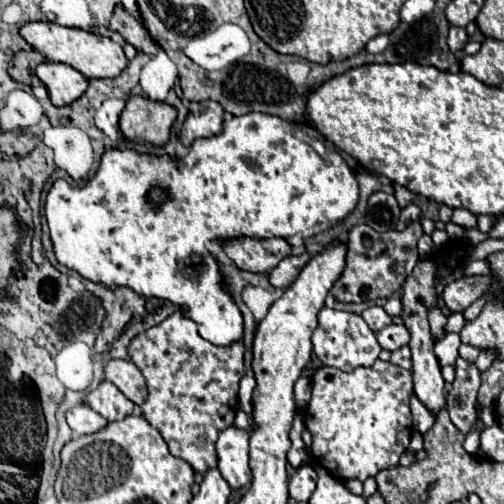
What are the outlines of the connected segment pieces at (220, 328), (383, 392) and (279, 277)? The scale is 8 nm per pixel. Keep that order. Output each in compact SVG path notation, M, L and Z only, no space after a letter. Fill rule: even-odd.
M246 113L242 117L232 117L228 121L224 121L224 131L216 137L208 137L208 139L196 139L190 145L190 153L180 159L180 161L172 161L168 155L164 157L150 157L150 155L140 155L132 149L108 149L102 155L102 163L98 173L94 175L94 179L90 179L84 187L70 187L64 179L58 179L48 197L46 197L46 219L48 219L48 227L50 227L50 235L52 235L52 243L54 243L54 253L58 257L58 261L70 269L76 269L82 277L94 281L94 283L104 283L108 287L132 287L136 293L144 295L144 297L158 297L158 299L168 299L172 303L176 303L178 307L184 309L184 315L190 317L192 321L196 321L200 327L200 335L204 339L208 339L214 345L226 347L232 345L236 341L242 339L242 315L240 309L236 307L232 295L224 289L224 277L218 271L218 261L210 255L210 251L206 249L206 241L216 241L220 237L228 239L228 237L258 237L258 239L268 239L268 237L282 237L288 239L292 235L300 235L302 239L308 239L312 235L318 235L334 225L338 225L348 213L354 211L356 203L358 203L360 191L358 191L358 179L354 169L346 163L346 159L336 153L336 151L328 151L328 147L312 137L310 133L298 129L298 125L294 125L292 121L286 121L282 117L274 117L274 115L264 115L264 113ZM150 187L164 187L168 189L170 199L160 205L158 209L154 205L150 205L150 201L146 199L146 193L150 191Z
M378 359L372 367L358 367L350 373L320 367L312 377L312 399L304 415L304 425L312 433L316 463L336 479L360 481L374 477L376 471L396 467L412 433L410 393L410 371L390 361Z
M302 253L298 257L284 257L272 271L270 271L270 283L276 287L276 289L286 289L302 271L302 267L312 259L314 255L312 253Z

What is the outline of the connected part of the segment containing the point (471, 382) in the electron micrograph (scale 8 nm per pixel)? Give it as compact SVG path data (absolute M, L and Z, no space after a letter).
M458 357L454 363L456 369L456 389L452 389L446 397L446 409L450 413L452 423L468 435L478 423L476 409L476 393L480 387L480 371L474 363Z

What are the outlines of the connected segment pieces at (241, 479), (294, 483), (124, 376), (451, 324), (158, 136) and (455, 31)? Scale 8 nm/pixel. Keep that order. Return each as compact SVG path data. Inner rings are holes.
M236 427L224 429L216 441L216 455L218 471L232 489L250 485L252 473L248 467L248 431Z
M304 465L300 467L292 477L290 477L290 485L288 485L288 491L290 491L290 497L294 501L308 501L310 495L314 493L316 489L316 471L312 469L312 465Z
M112 359L106 365L106 381L114 383L136 405L142 405L148 397L144 375L128 359Z
M452 313L452 315L448 317L448 323L446 323L444 331L446 331L446 333L450 333L450 331L456 331L456 333L458 333L464 325L466 325L466 321L464 321L462 313Z
M136 95L126 101L118 129L128 141L144 141L156 147L164 147L170 141L174 121L176 109L172 105L156 103Z
M450 27L448 47L450 47L450 51L452 51L452 53L456 53L456 51L464 49L466 41L468 41L468 35L466 35L466 31L464 31L462 27Z

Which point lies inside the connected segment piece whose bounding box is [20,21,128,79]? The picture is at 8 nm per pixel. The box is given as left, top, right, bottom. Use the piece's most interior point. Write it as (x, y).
(95, 56)

